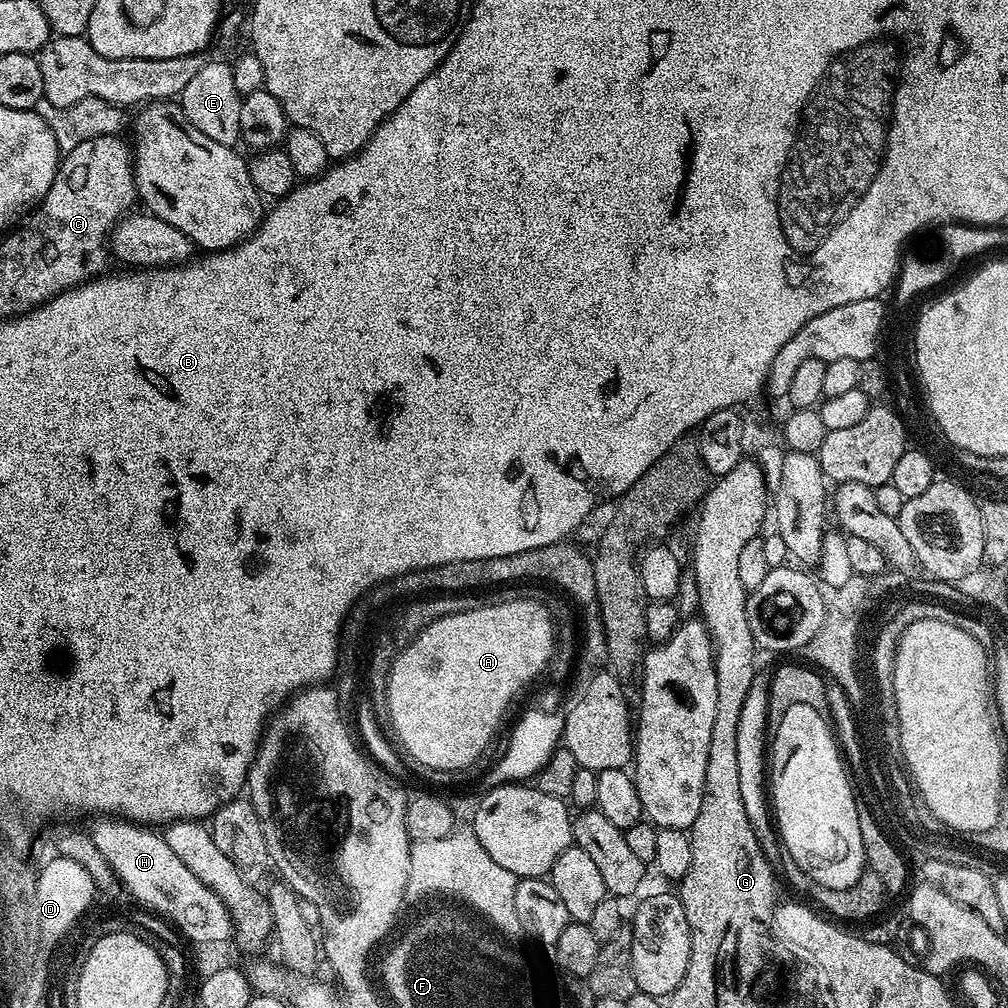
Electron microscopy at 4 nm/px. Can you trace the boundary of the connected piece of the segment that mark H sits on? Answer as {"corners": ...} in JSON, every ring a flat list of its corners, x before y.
{"corners":[[107,814,95,817,88,833,100,854,106,858,108,865,113,869,119,883,126,886,127,890,142,904,156,910,158,913,172,920,184,934,185,938,192,940,193,945,202,942,218,942,228,940,233,935,231,914,228,912,223,900,203,882,197,875,188,869,178,854,165,842,163,835,146,826,134,824,123,818,112,817]]}

